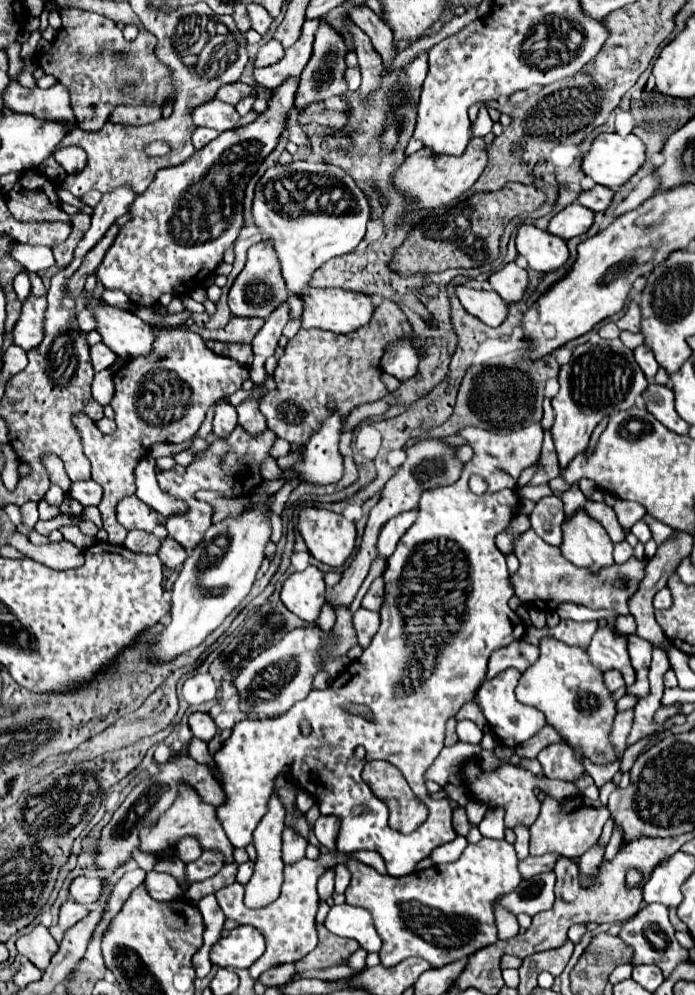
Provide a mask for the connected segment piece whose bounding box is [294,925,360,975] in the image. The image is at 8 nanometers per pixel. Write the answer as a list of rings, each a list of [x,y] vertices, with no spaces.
[[[316,925],[318,929],[318,945],[306,957],[294,963],[296,973],[306,973],[308,969],[328,969],[334,965],[344,965],[346,957],[354,953],[360,945],[354,939],[344,939],[330,933],[324,925]]]

